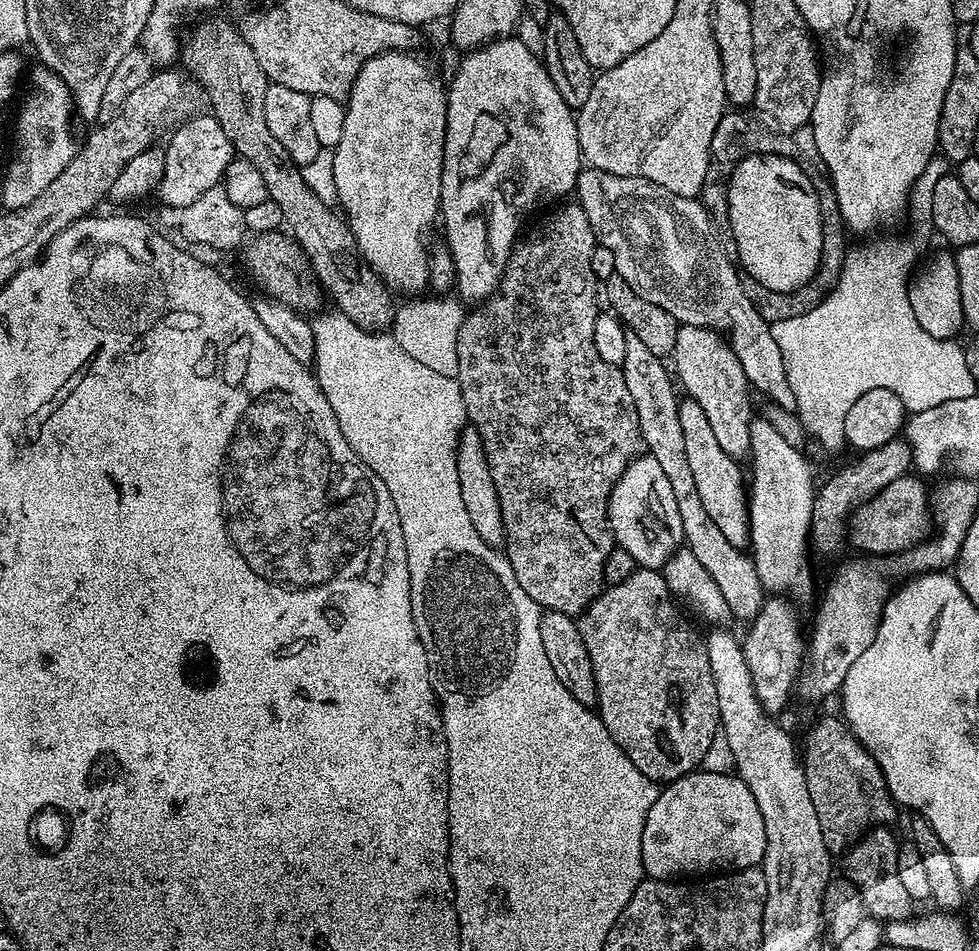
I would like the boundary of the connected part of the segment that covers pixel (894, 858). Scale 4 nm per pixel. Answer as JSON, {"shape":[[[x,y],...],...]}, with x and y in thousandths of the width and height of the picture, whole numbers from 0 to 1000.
{"shape":[[[895,869],[884,874],[860,900],[861,920],[878,936],[884,960],[900,970],[926,967],[934,955],[930,940],[925,940],[917,923],[917,883],[911,880],[911,873],[907,869]]]}

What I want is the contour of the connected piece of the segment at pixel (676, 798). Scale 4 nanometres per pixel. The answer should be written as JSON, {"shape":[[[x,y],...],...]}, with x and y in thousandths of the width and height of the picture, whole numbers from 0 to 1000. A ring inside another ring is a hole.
{"shape":[[[703,812],[697,818],[679,823],[674,838],[660,856],[660,869],[656,873],[656,906],[659,918],[668,925],[687,923],[719,923],[724,919],[757,917],[759,913],[779,910],[782,898],[782,864],[766,826],[758,818],[743,812]]]}

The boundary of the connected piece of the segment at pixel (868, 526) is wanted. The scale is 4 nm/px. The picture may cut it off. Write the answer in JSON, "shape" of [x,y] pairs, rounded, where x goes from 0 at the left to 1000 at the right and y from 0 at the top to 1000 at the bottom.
{"shape":[[[936,498],[914,503],[892,525],[883,530],[869,544],[868,572],[879,576],[879,581],[907,587],[912,583],[926,580],[936,573],[945,571],[954,555],[954,538],[950,533],[950,517]]]}

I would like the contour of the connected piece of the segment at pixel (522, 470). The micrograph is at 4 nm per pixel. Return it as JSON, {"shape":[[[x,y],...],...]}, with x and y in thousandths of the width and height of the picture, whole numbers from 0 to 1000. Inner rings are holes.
{"shape":[[[591,212],[583,213],[568,217],[573,219],[566,220],[549,240],[543,240],[540,244],[538,241],[533,250],[528,251],[526,261],[519,268],[511,300],[506,307],[487,319],[483,328],[481,326],[475,331],[468,347],[468,391],[465,397],[472,410],[472,423],[478,436],[477,445],[488,452],[492,469],[496,473],[496,486],[501,490],[501,498],[505,502],[505,515],[509,515],[509,528],[513,538],[514,575],[525,599],[525,608],[529,608],[529,616],[533,616],[533,620],[537,620],[537,625],[541,625],[541,629],[546,635],[551,635],[553,640],[572,642],[588,650],[618,617],[617,592],[627,575],[625,556],[621,554],[621,525],[625,512],[641,493],[644,485],[655,478],[658,462],[652,448],[652,431],[648,431],[648,419],[644,419],[644,409],[639,406],[636,389],[630,384],[618,381],[607,365],[607,339],[613,333],[615,324],[614,321],[609,321],[611,295],[607,284],[603,282],[603,271],[611,260],[611,253],[603,238],[603,231],[599,229],[597,218]]]}

